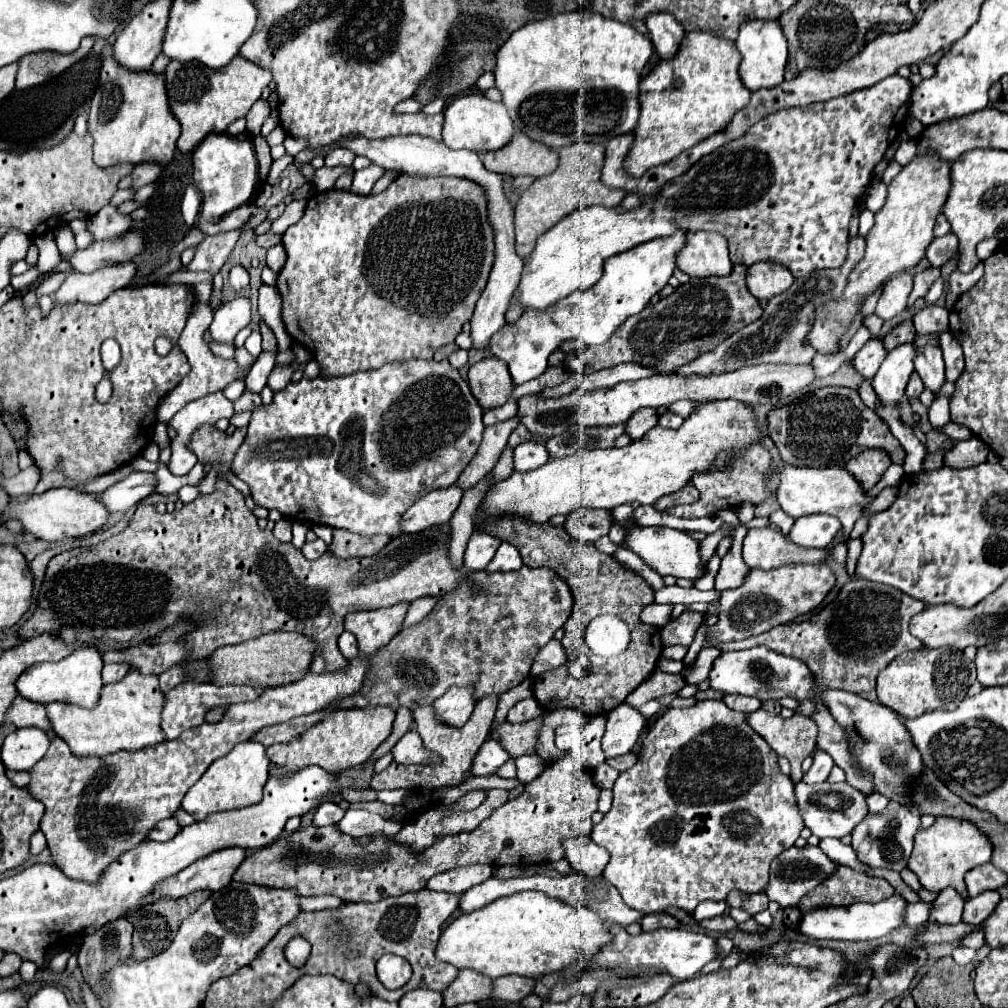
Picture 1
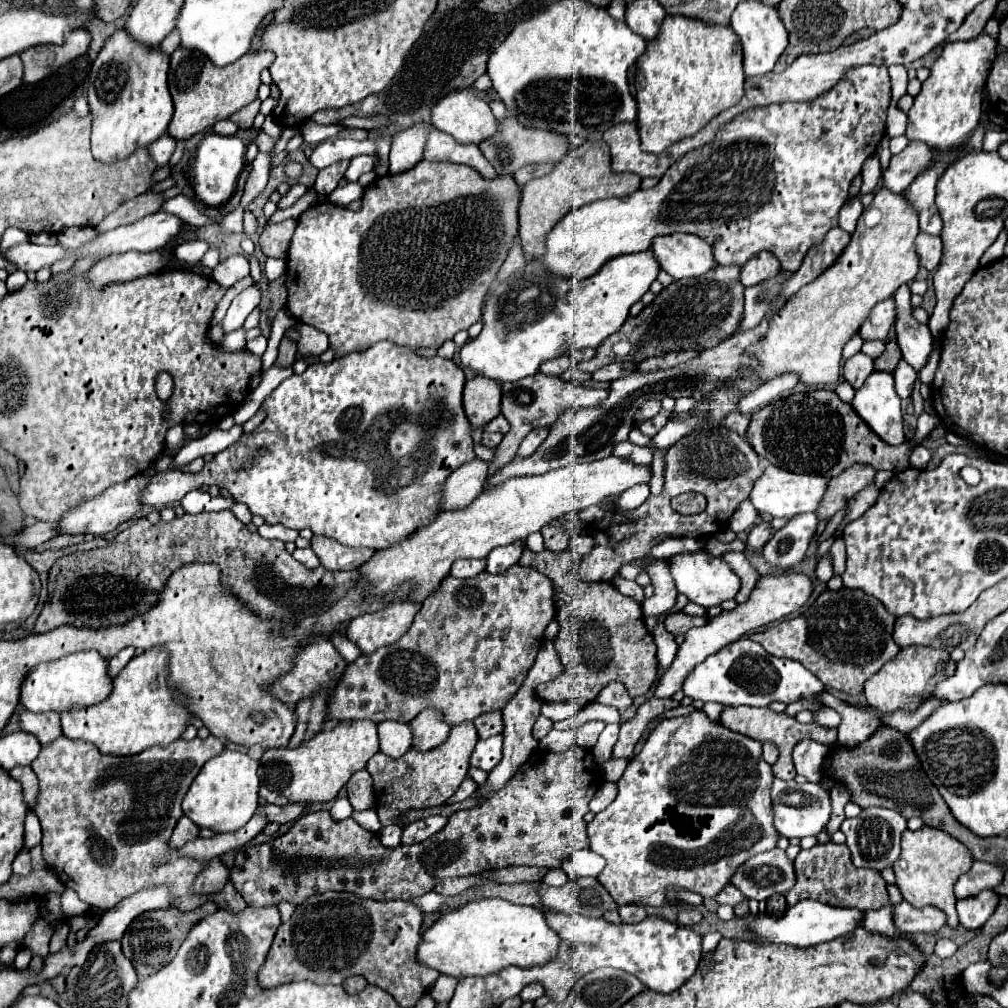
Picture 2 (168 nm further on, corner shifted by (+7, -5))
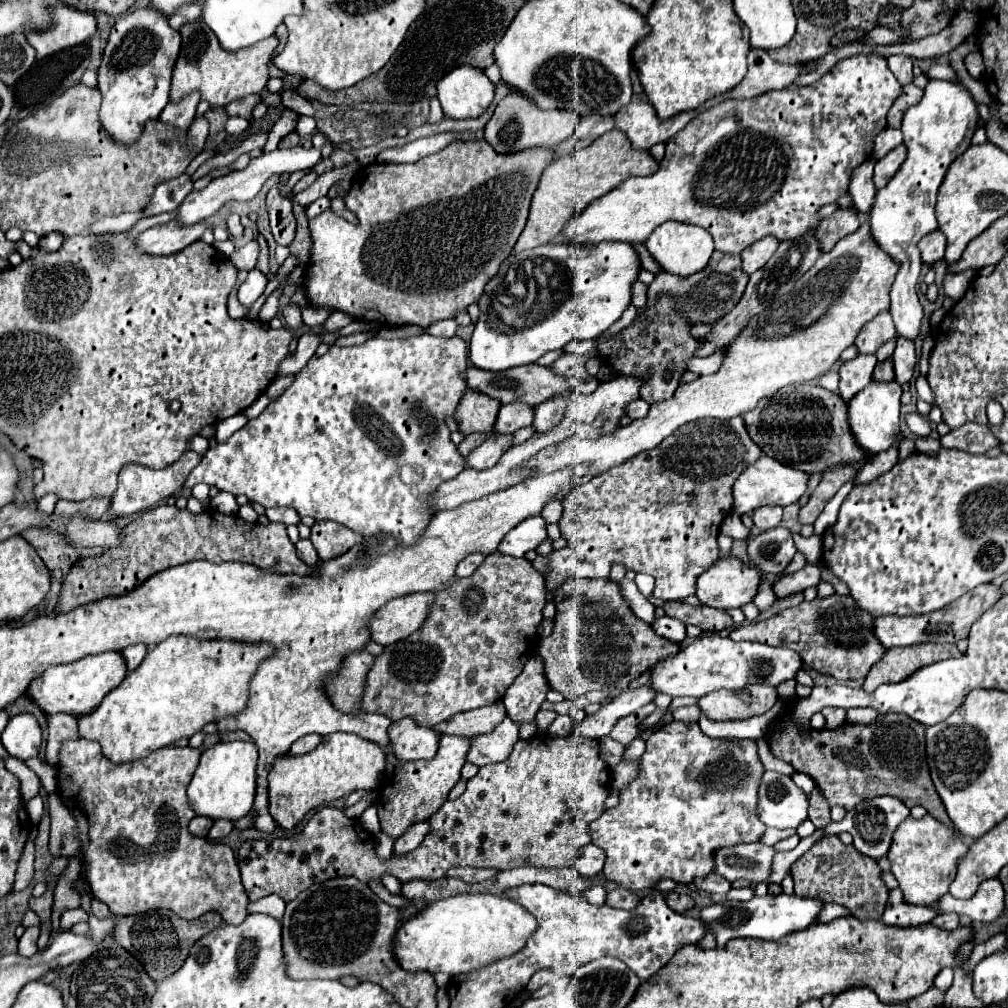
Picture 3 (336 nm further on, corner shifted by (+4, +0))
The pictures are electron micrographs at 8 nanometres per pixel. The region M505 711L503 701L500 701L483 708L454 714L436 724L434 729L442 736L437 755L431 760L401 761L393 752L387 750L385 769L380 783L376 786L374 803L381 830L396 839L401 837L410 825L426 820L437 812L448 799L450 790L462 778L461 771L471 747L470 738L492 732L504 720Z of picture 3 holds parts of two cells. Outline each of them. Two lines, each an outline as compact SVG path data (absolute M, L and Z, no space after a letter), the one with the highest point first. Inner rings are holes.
M503 701L496 702L483 708L454 714L451 718L436 724L434 729L442 735L455 734L473 738L492 732L504 720L505 711Z
M445 734L440 736L437 755L431 760L401 761L395 754L387 750L385 769L380 783L376 786L375 803L381 830L393 839L401 837L408 827L417 821L426 820L431 817L449 797L450 790L455 787L461 777L463 765L467 760L467 753L471 747L471 739L468 736Z

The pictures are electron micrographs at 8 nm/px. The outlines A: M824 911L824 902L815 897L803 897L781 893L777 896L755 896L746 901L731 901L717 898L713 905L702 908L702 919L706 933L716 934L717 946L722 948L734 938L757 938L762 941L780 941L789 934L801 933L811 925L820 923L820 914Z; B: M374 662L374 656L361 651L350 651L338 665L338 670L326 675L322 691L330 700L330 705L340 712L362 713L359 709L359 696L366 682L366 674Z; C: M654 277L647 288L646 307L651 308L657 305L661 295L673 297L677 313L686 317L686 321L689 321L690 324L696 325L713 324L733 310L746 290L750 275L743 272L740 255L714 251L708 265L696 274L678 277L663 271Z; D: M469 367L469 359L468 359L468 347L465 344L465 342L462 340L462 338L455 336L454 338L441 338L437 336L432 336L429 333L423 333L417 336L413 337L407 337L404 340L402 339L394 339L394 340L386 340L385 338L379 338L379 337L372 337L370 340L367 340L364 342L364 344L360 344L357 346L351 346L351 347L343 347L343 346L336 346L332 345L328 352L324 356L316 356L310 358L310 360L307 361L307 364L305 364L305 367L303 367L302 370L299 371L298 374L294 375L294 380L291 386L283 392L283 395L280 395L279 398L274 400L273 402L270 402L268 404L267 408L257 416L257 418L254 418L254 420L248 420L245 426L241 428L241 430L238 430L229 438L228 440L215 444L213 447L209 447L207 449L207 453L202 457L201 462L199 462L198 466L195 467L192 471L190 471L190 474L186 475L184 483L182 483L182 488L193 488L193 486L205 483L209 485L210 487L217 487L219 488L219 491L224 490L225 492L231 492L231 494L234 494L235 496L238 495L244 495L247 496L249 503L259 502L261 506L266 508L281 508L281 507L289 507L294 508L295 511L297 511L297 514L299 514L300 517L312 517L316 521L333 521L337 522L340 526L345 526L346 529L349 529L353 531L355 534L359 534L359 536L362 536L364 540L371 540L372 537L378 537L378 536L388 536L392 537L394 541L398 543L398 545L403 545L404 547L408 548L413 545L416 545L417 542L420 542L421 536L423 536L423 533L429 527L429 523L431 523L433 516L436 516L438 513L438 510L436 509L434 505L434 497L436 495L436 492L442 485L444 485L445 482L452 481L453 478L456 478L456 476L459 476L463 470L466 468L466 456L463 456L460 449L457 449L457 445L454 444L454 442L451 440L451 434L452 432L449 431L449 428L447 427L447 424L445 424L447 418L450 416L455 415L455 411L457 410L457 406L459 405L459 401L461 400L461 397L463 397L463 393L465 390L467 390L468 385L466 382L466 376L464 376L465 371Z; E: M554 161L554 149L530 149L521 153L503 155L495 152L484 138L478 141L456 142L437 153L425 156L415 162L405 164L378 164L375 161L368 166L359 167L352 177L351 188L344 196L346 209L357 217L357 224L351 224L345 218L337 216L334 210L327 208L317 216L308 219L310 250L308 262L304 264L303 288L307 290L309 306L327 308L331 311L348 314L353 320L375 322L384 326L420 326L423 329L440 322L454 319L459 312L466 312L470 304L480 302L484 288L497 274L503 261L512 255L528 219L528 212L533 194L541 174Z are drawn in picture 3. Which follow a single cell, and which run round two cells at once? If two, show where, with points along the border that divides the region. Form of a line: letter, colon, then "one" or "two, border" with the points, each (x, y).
A: one
B: one
C: one
D: one
E: one

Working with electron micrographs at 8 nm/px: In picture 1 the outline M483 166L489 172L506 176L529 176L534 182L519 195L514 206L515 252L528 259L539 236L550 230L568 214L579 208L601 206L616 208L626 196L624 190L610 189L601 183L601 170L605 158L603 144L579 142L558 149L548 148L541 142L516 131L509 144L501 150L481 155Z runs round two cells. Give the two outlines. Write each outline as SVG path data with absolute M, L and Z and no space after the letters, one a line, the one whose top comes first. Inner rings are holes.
M516 131L509 144L501 150L481 155L483 166L489 172L506 176L529 176L543 178L556 170L558 151Z
M579 142L558 149L558 165L553 173L534 182L519 195L514 206L515 252L528 259L539 236L550 230L568 214L579 208L601 206L616 208L626 196L624 190L610 189L601 183L601 170L605 158L603 144Z

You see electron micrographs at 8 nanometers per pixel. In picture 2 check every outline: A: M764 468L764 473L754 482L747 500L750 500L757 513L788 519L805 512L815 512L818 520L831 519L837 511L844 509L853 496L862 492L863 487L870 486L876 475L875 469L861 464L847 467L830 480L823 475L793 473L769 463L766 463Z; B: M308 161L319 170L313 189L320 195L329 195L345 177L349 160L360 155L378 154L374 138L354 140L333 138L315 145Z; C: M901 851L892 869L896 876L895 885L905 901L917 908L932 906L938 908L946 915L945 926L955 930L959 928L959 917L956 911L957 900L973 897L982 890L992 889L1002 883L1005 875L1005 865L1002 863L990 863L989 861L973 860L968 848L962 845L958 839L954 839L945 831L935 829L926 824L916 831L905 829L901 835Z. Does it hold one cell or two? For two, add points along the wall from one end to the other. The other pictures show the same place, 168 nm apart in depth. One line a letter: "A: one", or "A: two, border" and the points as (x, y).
A: two, border (827, 480), (821, 496), (816, 512)
B: two, border (348, 160), (337, 160), (318, 169)
C: two, border (973, 860), (969, 869), (953, 883), (953, 895), (957, 899)

